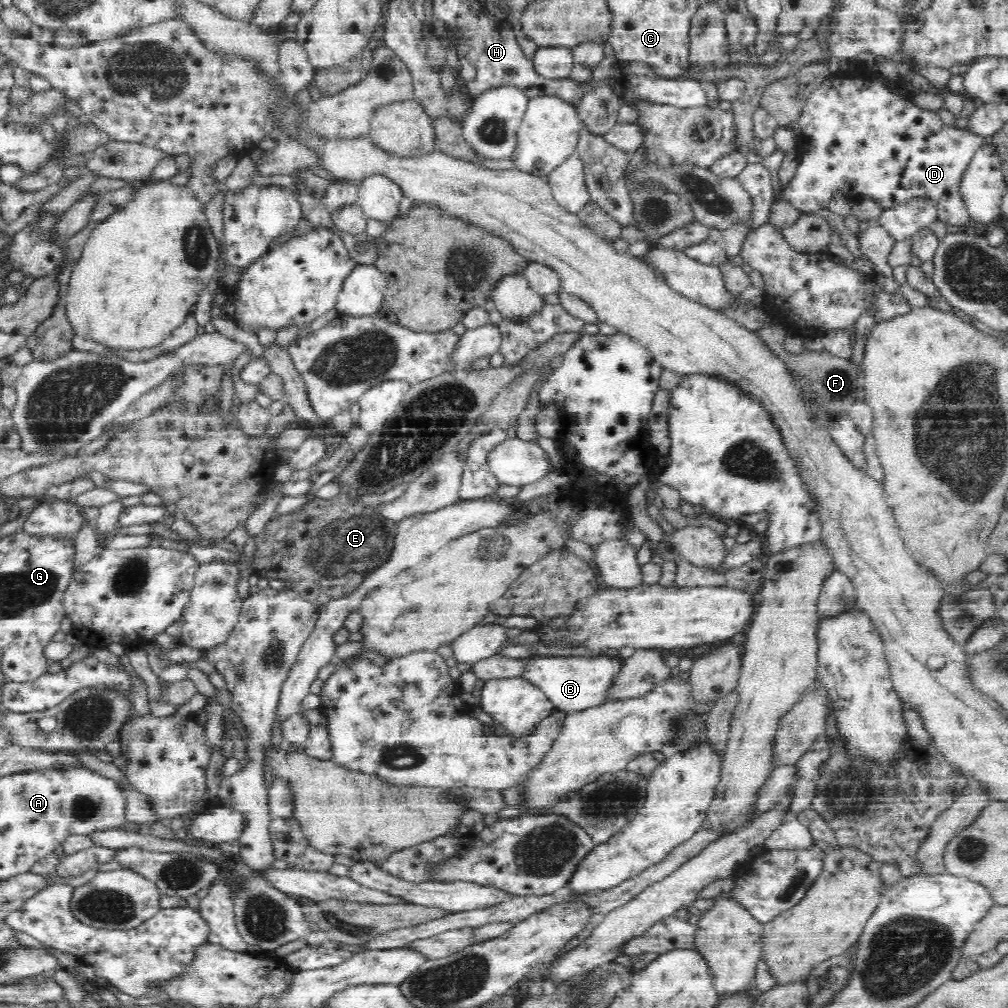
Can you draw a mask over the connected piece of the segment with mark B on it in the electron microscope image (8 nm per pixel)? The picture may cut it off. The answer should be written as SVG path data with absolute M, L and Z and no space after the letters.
M536 656L526 661L520 677L526 680L526 683L542 691L556 710L567 714L571 711L583 711L600 705L619 667L618 663L602 656L597 658Z

